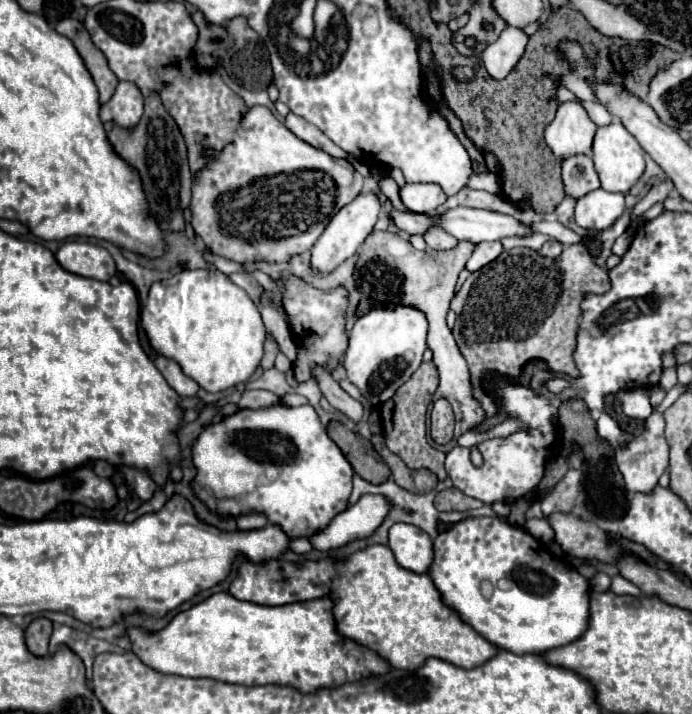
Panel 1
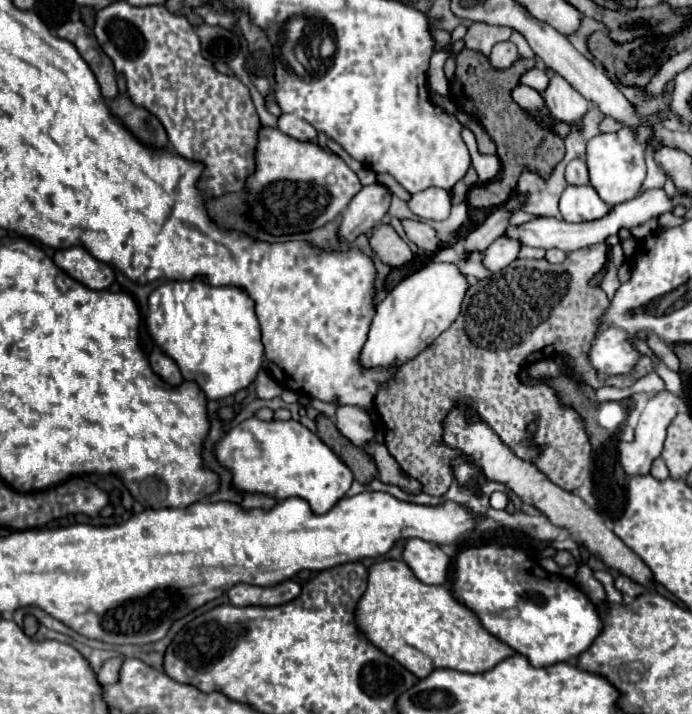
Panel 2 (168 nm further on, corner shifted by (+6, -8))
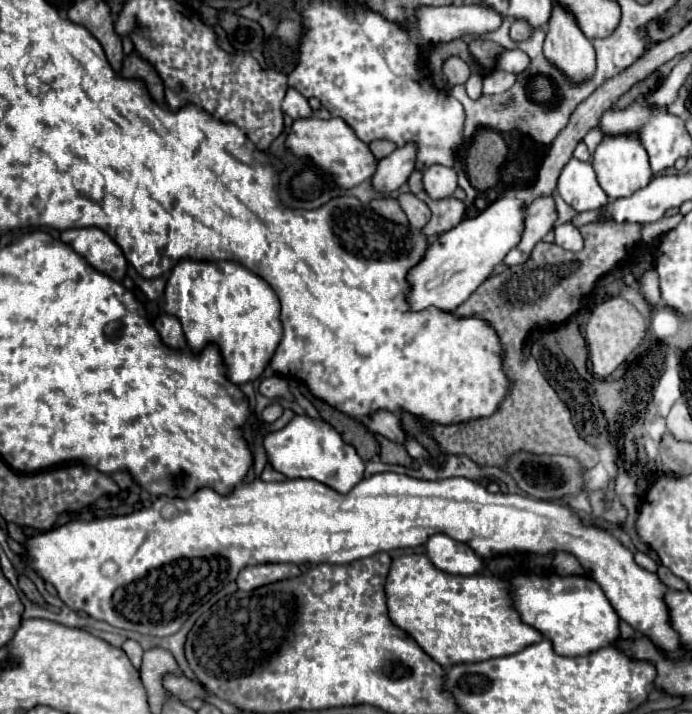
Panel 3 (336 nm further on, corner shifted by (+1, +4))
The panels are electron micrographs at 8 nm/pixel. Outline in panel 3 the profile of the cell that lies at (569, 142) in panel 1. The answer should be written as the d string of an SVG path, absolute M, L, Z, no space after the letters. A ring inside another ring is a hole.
M552 2L552 14L548 20L548 28L546 28L546 42L544 42L544 56L558 66L570 80L574 82L582 82L588 80L594 74L596 62L594 62L594 46L592 42L584 36L584 32L580 30L580 26L576 24L576 18L572 12L568 12L566 8L562 8L558 2Z

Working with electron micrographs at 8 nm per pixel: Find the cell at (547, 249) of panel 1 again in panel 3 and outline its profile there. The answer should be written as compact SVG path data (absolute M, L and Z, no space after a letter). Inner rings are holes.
M570 222L556 226L554 234L556 234L556 244L566 250L582 250L582 246L584 246L584 238L582 238L580 230Z

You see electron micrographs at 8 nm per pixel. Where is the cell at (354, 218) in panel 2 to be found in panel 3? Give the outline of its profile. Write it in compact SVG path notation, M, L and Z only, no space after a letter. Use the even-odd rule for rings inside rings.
M408 142L378 162L378 170L372 176L372 184L380 192L394 192L414 172L414 164L416 164L416 144Z

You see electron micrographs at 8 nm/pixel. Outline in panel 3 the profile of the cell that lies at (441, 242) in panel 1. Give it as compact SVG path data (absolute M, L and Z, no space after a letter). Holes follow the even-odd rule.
M402 192L398 196L398 202L400 202L402 210L406 212L410 226L414 230L422 230L426 226L426 222L430 220L430 208L426 206L426 202L416 198L412 192Z

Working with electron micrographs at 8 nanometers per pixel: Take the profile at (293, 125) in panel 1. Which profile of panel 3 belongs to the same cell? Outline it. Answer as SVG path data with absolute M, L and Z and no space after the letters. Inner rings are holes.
M288 88L286 96L284 96L284 100L282 100L282 110L284 110L288 116L292 116L294 120L312 116L312 108L310 108L308 100L306 100L298 90L294 90L294 88Z

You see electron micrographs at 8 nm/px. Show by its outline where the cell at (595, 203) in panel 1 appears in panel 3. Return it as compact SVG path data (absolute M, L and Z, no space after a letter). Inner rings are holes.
M570 158L564 170L560 172L556 192L578 212L594 210L608 202L606 192L596 180L592 164L582 162L578 158Z

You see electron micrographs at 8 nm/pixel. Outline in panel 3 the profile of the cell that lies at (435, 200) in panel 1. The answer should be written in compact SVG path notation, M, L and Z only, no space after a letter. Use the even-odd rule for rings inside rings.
M428 166L424 172L424 190L430 198L450 198L452 192L458 188L458 174L450 166Z

